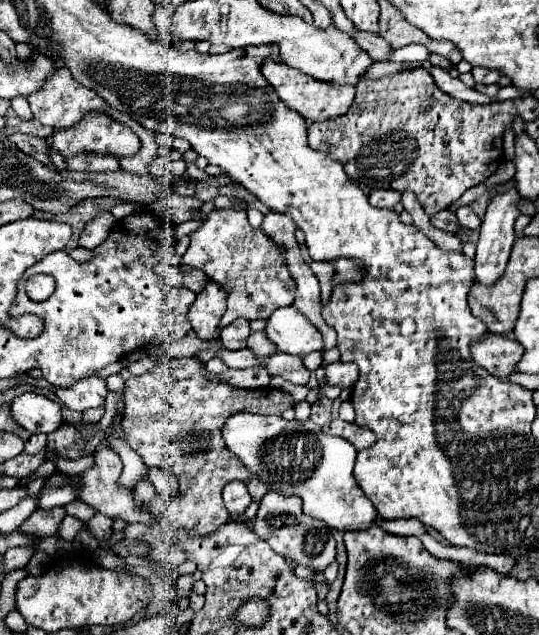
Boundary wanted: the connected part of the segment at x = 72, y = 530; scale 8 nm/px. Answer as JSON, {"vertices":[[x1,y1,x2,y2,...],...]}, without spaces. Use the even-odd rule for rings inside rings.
{"vertices":[[67,515,67,517,65,517,63,521,61,521,59,529,57,529,57,537,65,539,65,541,71,541,71,539,75,537,75,533,79,531,79,527,83,527,81,519,77,519,77,517,71,517,71,515]]}

